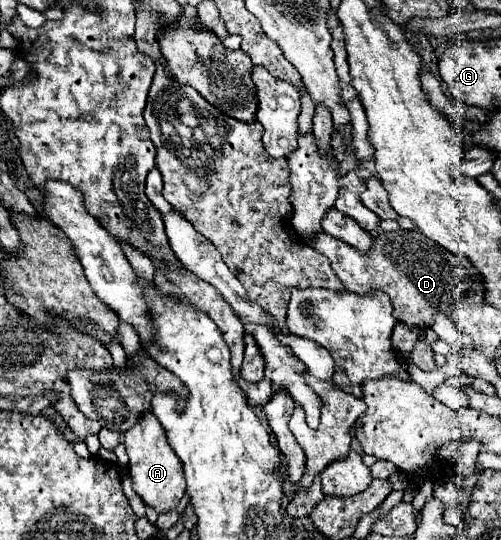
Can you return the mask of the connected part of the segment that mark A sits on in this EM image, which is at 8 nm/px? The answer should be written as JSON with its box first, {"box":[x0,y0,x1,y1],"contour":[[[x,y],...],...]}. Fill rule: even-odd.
{"box":[124,411,186,513],"contour":[[[150,411],[142,415],[142,419],[138,419],[138,423],[130,431],[124,433],[124,445],[130,457],[128,467],[134,491],[144,499],[146,505],[152,505],[158,513],[174,509],[186,491],[186,479],[182,479],[182,463],[178,463],[178,455],[170,451],[166,433]]]}

